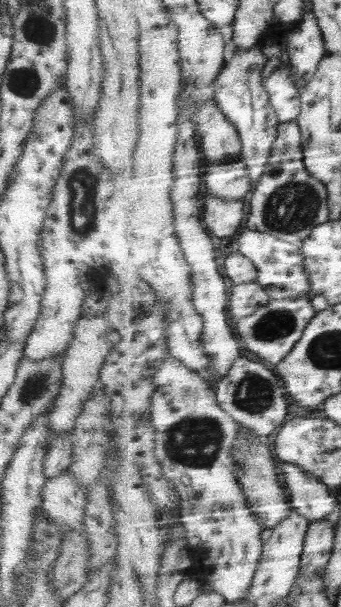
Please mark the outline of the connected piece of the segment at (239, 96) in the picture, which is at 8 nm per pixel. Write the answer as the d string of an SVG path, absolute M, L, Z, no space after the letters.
M260 46L255 48L236 48L233 58L224 65L220 78L217 79L215 100L220 104L222 112L237 125L241 134L244 150L244 160L247 161L250 177L252 178L252 190L247 196L247 202L252 202L256 185L260 184L269 162L273 156L273 148L276 147L277 134L281 126L280 116L273 106L272 96L263 83L265 76L263 70L267 66L269 58Z

